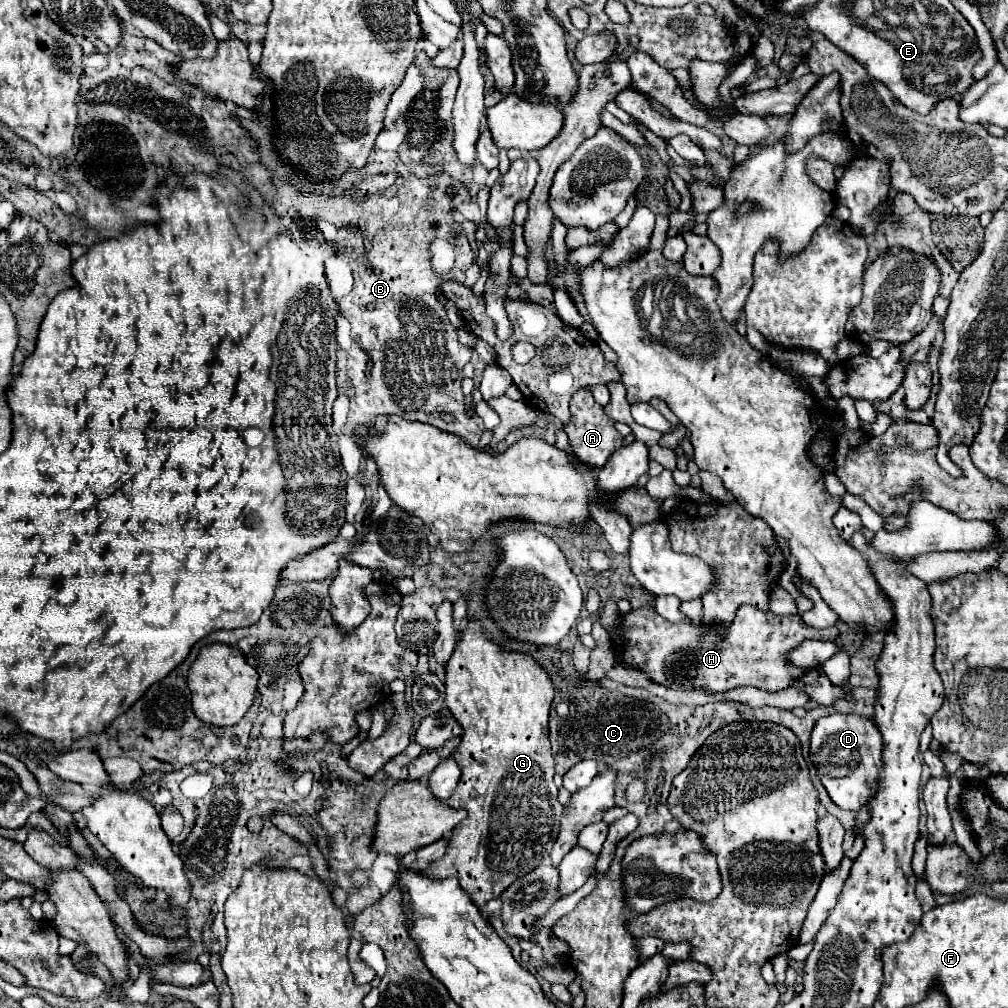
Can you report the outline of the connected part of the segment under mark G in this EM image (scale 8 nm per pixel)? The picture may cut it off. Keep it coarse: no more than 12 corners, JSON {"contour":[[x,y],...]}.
{"contour":[[476,620],[446,664],[464,728],[424,870],[478,908],[540,866],[564,808],[554,686]]}

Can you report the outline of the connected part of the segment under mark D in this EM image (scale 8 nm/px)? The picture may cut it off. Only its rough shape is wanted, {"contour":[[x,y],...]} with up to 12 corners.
{"contour":[[830,714],[810,758],[832,802],[860,810],[880,784],[882,736],[860,714]]}

